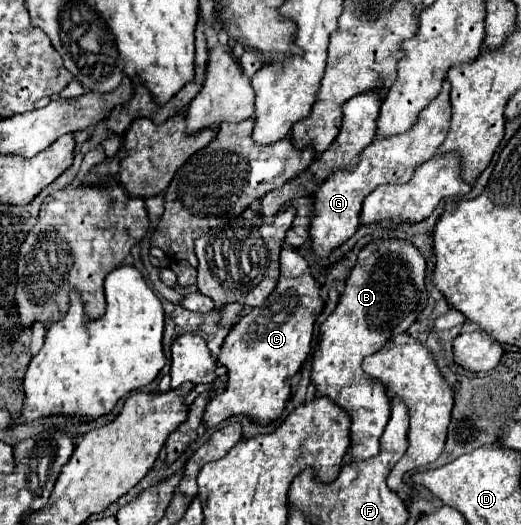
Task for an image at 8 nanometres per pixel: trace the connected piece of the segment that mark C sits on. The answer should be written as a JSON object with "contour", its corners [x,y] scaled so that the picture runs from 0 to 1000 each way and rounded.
{"contour":[[[541,474],[537,531],[522,558],[526,562],[518,562],[499,585],[464,600],[430,646],[418,691],[438,703],[438,730],[434,745],[407,756],[395,771],[388,794],[395,813],[415,813],[449,790],[472,790],[495,810],[514,810],[549,779],[560,718],[595,672],[603,611],[622,577],[614,570],[614,550],[595,524],[591,501],[568,474]]]}

